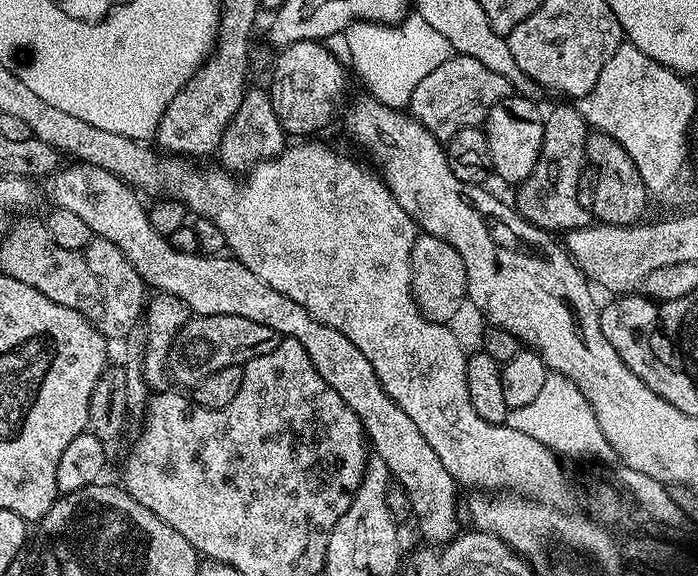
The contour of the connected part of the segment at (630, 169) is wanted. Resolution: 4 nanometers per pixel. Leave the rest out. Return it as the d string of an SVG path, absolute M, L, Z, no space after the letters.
M593 131L586 142L584 155L587 167L591 171L592 168L596 171L596 181L592 184L592 204L590 200L590 211L593 217L601 224L613 224L614 226L631 226L641 223L645 219L644 211L648 208L650 193L642 182L642 174L638 174L638 166L630 162L630 154L626 154L626 150L622 150L622 146L618 146L618 142L614 142L614 138L610 138L606 133Z

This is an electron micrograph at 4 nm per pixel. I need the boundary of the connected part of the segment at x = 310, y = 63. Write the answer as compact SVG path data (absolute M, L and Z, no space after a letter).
M303 40L279 49L280 57L272 68L270 95L278 122L289 137L311 137L311 132L322 131L336 116L336 103L348 88L349 69L328 46L319 40Z

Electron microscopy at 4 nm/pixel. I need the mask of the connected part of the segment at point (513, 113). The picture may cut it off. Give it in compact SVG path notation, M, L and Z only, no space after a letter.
M513 94L502 98L502 102L494 105L489 110L488 117L484 119L482 127L486 134L486 142L490 142L493 173L497 177L500 175L506 183L512 184L511 186L519 186L524 183L526 178L530 178L530 174L538 162L538 154L542 150L542 142L544 141L545 118L545 113L543 111L540 112L540 107L541 105L537 101Z

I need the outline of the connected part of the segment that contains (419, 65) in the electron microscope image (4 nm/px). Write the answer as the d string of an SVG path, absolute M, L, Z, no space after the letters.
M410 14L404 18L397 25L386 25L386 24L376 24L372 21L356 21L343 33L342 41L344 40L344 44L348 47L348 56L347 59L350 61L352 59L351 67L354 69L356 67L356 72L360 75L360 80L365 84L367 95L374 97L378 102L382 102L386 106L390 106L391 108L398 108L401 110L407 109L409 107L410 101L412 99L412 95L414 94L414 86L418 86L418 82L422 82L422 78L426 78L427 75L430 74L430 70L436 70L438 66L442 65L443 62L446 62L449 57L452 55L451 48L449 46L449 42L447 42L446 38L443 37L441 33L436 31L433 26L429 25L424 18L418 16L417 14Z

